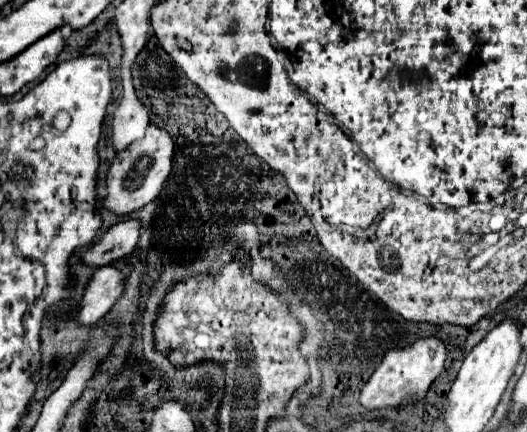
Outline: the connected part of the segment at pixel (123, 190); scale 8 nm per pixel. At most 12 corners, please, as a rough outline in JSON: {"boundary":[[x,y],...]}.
{"boundary":[[150,124],[114,158],[100,204],[116,216],[152,202],[174,142]]}

